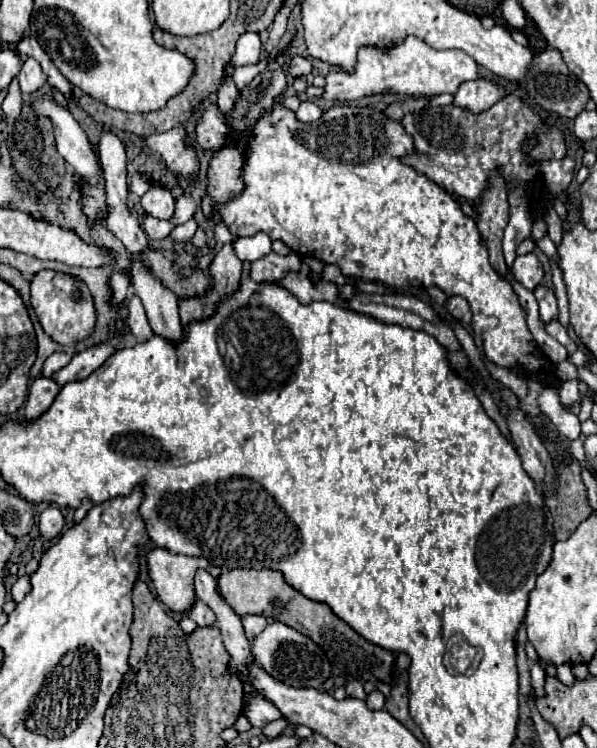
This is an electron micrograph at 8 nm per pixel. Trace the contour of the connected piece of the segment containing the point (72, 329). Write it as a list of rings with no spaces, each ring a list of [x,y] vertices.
[[[43,270],[33,276],[33,280],[31,280],[31,306],[37,314],[43,330],[55,342],[59,342],[63,346],[75,346],[77,342],[89,338],[91,332],[95,330],[95,324],[97,324],[95,302],[93,302],[93,296],[89,294],[89,288],[83,282],[73,280],[73,284],[69,284],[69,282],[55,280],[55,278],[59,278],[59,274],[53,270]]]

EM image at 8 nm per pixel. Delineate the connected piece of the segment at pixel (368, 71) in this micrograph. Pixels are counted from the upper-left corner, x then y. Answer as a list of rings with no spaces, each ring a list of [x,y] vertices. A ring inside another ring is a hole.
[[[409,36],[405,42],[393,48],[361,48],[355,72],[353,74],[345,70],[331,72],[327,76],[327,84],[321,98],[327,104],[331,104],[337,100],[347,102],[371,94],[381,94],[385,90],[401,96],[435,96],[443,92],[455,94],[461,82],[477,80],[477,78],[481,78],[479,64],[463,50],[457,48],[435,50],[427,46],[423,40]]]

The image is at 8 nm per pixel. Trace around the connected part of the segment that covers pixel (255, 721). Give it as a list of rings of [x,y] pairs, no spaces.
[[[249,696],[249,700],[245,700],[245,706],[247,706],[245,716],[251,720],[251,724],[255,728],[263,728],[273,720],[283,718],[283,714],[279,712],[279,708],[273,702],[259,698],[259,696]]]

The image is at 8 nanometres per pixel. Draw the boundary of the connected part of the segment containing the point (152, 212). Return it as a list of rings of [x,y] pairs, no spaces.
[[[153,184],[141,196],[141,206],[149,216],[169,220],[173,216],[173,210],[175,210],[175,200],[173,200],[173,196],[171,196],[171,192],[167,188]]]

